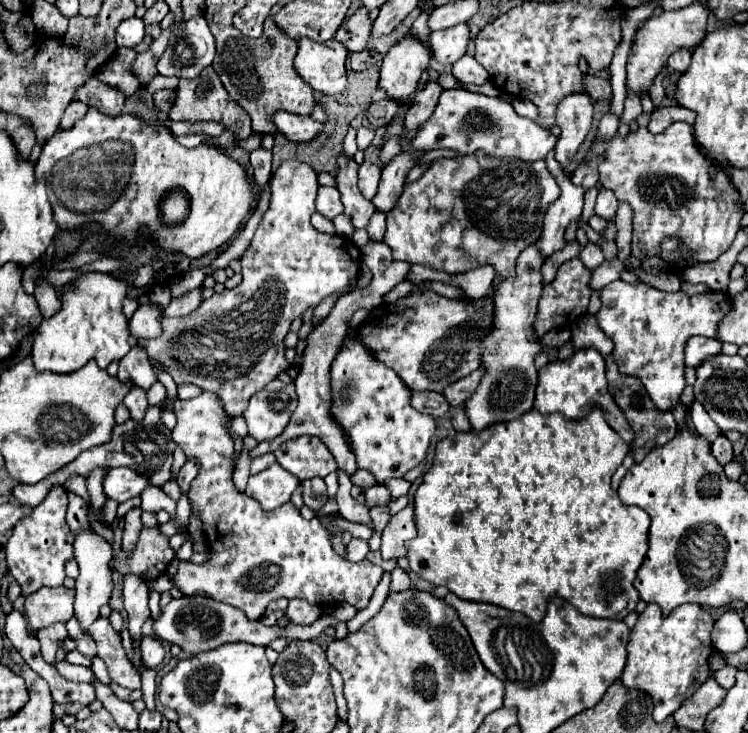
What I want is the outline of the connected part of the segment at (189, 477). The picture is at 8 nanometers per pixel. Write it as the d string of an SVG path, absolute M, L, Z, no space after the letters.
M188 458L184 462L184 466L180 468L180 472L178 472L178 484L182 488L182 496L188 496L188 486L196 478L198 470L200 470L200 462L196 462L196 458Z

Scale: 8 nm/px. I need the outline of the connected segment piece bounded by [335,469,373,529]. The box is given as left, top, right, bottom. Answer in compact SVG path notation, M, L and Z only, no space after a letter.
M337 469L339 488L335 500L338 504L339 514L346 520L353 523L361 523L373 529L372 520L368 513L360 513L360 505L352 498L350 476L344 474L344 470Z

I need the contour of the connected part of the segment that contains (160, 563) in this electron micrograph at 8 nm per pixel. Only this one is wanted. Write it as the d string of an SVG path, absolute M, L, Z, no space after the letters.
M142 528L134 554L130 558L124 558L124 554L120 552L112 560L112 568L118 570L120 574L130 572L144 580L150 580L162 576L172 558L174 550L170 548L168 538L164 538L158 532L158 528Z

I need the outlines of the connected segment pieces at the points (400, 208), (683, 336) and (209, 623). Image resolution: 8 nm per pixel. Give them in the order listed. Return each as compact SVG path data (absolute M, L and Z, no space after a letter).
M482 152L458 158L440 158L434 160L434 164L430 164L416 182L404 188L394 210L388 212L384 242L392 248L394 260L424 264L448 274L468 272L470 264L492 264L498 280L504 280L514 274L520 252L540 238L544 214L558 196L560 188L554 176L548 172L544 160L520 162L516 158L492 158Z
M624 280L610 282L602 288L602 308L596 314L598 326L614 342L614 358L618 370L624 374L624 362L646 386L658 410L672 410L682 396L684 382L684 344L694 334L716 338L718 322L730 308L728 294L708 292L686 296L682 290L664 292L648 284L628 284Z
M182 596L182 598L172 598L170 604L162 610L160 620L154 622L154 630L156 636L164 642L170 644L178 644L186 654L194 656L200 652L208 652L214 650L226 642L248 642L248 644L258 644L258 646L268 646L274 638L284 636L288 640L314 640L318 638L326 626L336 626L338 618L340 622L348 622L358 614L356 608L348 606L348 604L340 604L332 614L320 616L314 624L308 626L298 626L298 624L290 624L288 628L278 628L278 626L264 626L260 620L248 620L240 610L236 610L234 606L216 602L212 598L206 596Z

